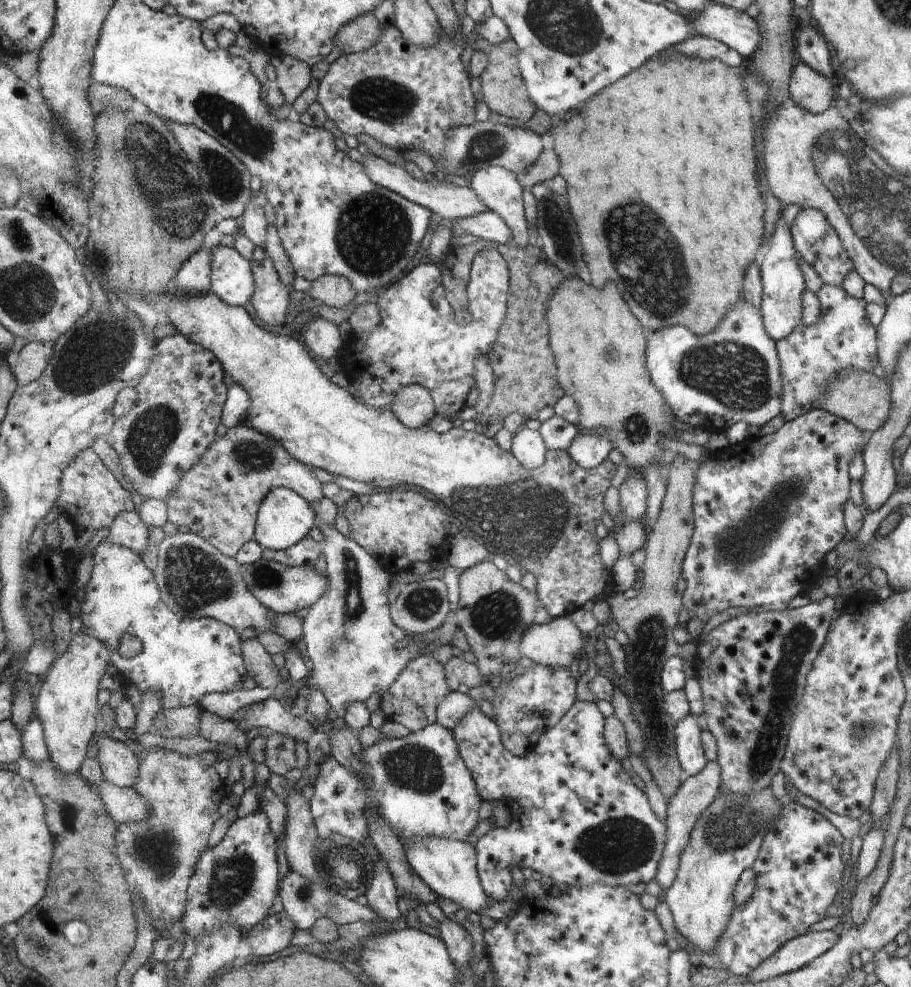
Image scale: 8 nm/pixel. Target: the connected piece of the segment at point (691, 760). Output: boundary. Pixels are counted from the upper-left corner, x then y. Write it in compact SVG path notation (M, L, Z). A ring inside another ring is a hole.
M688 714L684 720L677 723L674 734L677 737L677 757L680 759L684 777L702 773L710 760L702 746L702 728L698 716Z

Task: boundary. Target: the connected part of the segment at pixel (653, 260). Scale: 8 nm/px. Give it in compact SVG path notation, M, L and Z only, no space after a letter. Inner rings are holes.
M672 54L669 59L668 56L666 58L657 56L646 61L633 72L634 74L630 73L621 78L622 82L613 82L606 89L602 89L583 107L553 117L550 132L554 137L554 152L560 161L559 174L566 181L568 204L577 226L583 259L590 270L592 286L602 288L606 282L614 282L618 290L626 294L626 302L630 302L630 310L638 314L638 322L642 322L642 326L646 326L646 330L650 332L658 332L670 326L686 326L694 334L704 336L716 329L725 318L726 312L741 300L744 274L748 266L754 262L764 238L764 200L758 190L760 182L758 182L758 162L754 152L752 112L746 102L746 92L742 90L740 76L734 72L734 67L720 60L702 60L698 56L684 56L684 54ZM722 240L734 244L734 250L730 252L728 258L722 256ZM620 258L644 258L644 262L638 266L630 266L632 270L628 270L628 276L620 278Z

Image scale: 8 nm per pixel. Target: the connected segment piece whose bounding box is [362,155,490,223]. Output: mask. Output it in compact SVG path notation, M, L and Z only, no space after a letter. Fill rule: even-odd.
M373 155L364 156L362 166L365 166L366 174L369 174L369 177L375 183L378 183L378 186L383 186L388 190L394 191L396 194L409 199L410 202L417 202L420 206L426 206L428 210L433 210L434 214L438 214L441 222L445 223L448 220L458 220L464 217L472 218L472 216L478 216L480 212L490 211L490 208L486 204L482 204L478 200L478 196L474 194L474 190L470 187L452 186L452 184L432 184L430 180L416 180L416 178L412 178L406 172L405 168L401 168L400 165L390 164L386 159Z

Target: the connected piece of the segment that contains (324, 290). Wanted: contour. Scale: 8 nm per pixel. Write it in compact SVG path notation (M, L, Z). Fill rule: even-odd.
M323 275L311 283L309 292L312 298L334 308L349 306L358 294L352 284L342 276Z

